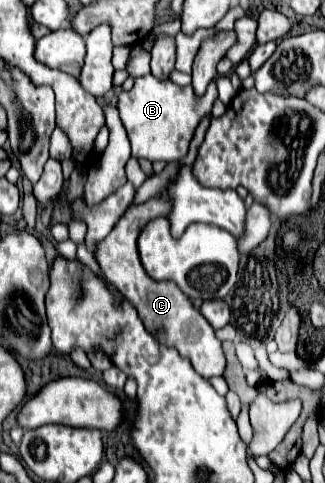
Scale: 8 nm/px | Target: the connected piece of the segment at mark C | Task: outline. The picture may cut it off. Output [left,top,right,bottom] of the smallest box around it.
[95,198,225,378]

